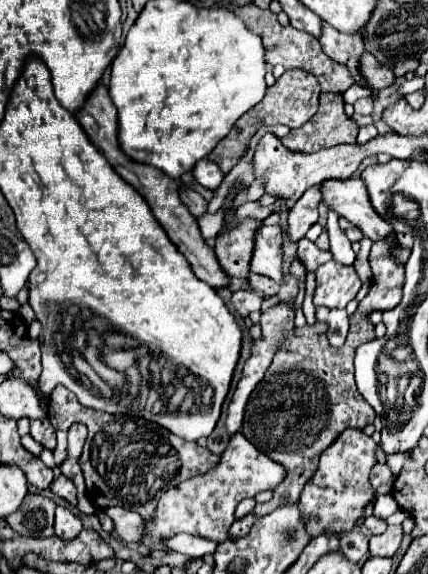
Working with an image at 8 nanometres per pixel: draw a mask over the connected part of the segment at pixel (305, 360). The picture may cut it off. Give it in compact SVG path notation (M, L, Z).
M392 238L384 240L384 242L374 242L372 250L370 250L370 266L372 266L372 272L374 272L374 278L372 278L372 286L370 286L370 292L368 296L360 302L358 310L350 316L350 332L348 332L348 338L344 342L344 346L340 348L334 348L330 342L328 342L328 324L326 322L316 322L312 326L304 324L302 328L294 328L292 334L288 334L288 338L284 340L284 344L280 346L280 350L276 352L270 368L268 368L268 374L262 378L262 382L256 386L256 390L250 394L250 400L248 400L248 406L246 406L246 412L244 412L244 426L242 426L242 434L264 454L268 454L272 460L280 462L286 466L288 470L288 476L286 480L274 488L274 496L270 502L266 504L258 504L250 514L240 520L235 520L229 530L229 537L231 539L238 539L249 533L256 518L262 518L264 514L270 514L272 510L280 508L280 506L286 506L286 504L292 504L292 502L298 502L300 494L302 494L302 488L304 484L308 482L308 478L312 478L312 474L316 472L316 466L318 466L318 460L320 460L320 454L346 430L346 428L358 428L358 420L374 420L376 418L376 412L374 408L360 396L358 388L356 388L356 382L354 382L354 352L356 348L362 344L362 342L368 342L368 340L374 340L374 324L368 320L368 316L372 312L386 311L396 308L402 300L402 284L404 284L404 268L398 266L394 260L392 260Z

